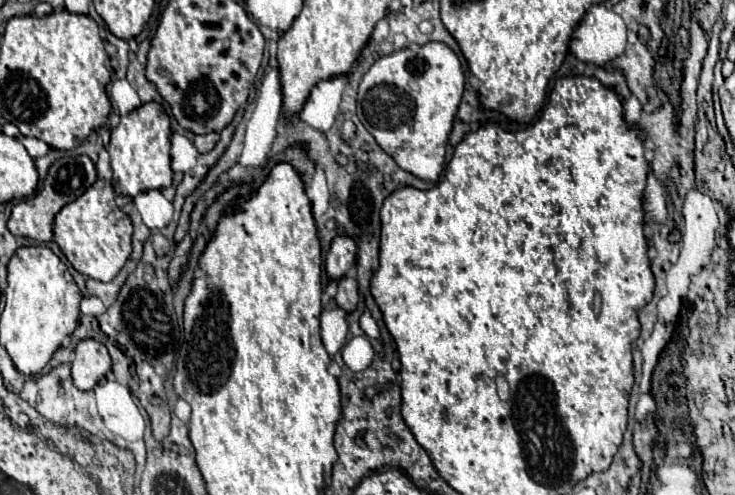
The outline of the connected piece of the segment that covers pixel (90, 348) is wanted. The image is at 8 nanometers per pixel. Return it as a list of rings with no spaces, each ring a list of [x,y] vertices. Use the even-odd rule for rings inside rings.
[[[94,339],[80,341],[76,347],[76,357],[72,361],[74,385],[80,391],[90,391],[108,371],[110,371],[108,349]]]

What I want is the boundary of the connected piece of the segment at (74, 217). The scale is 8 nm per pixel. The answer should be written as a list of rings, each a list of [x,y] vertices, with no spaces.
[[[98,179],[76,201],[58,211],[54,217],[54,241],[78,273],[104,283],[116,277],[132,251],[132,223],[116,207],[114,189],[108,181]]]

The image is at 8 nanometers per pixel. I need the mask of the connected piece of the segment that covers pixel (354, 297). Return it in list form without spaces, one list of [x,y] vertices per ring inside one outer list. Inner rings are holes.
[[[340,279],[338,281],[338,293],[336,293],[336,303],[344,313],[352,313],[358,303],[358,285],[354,279]]]

